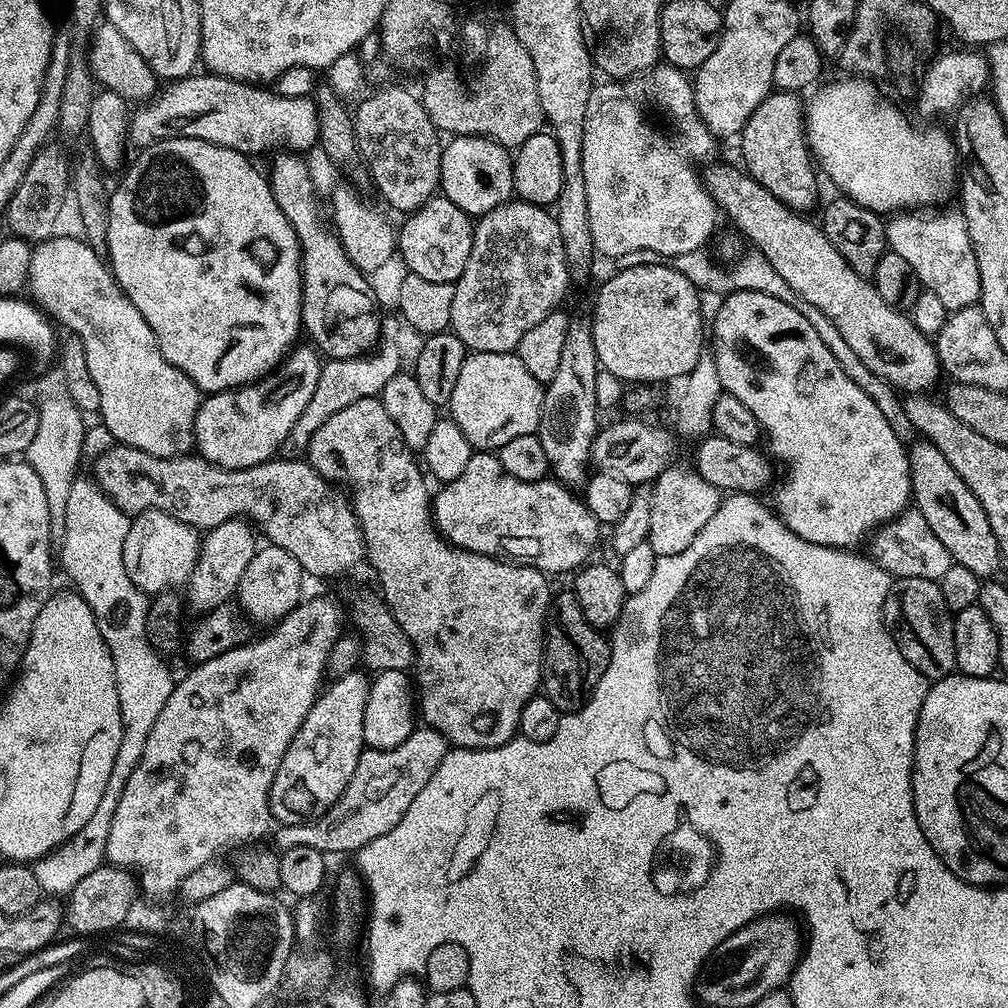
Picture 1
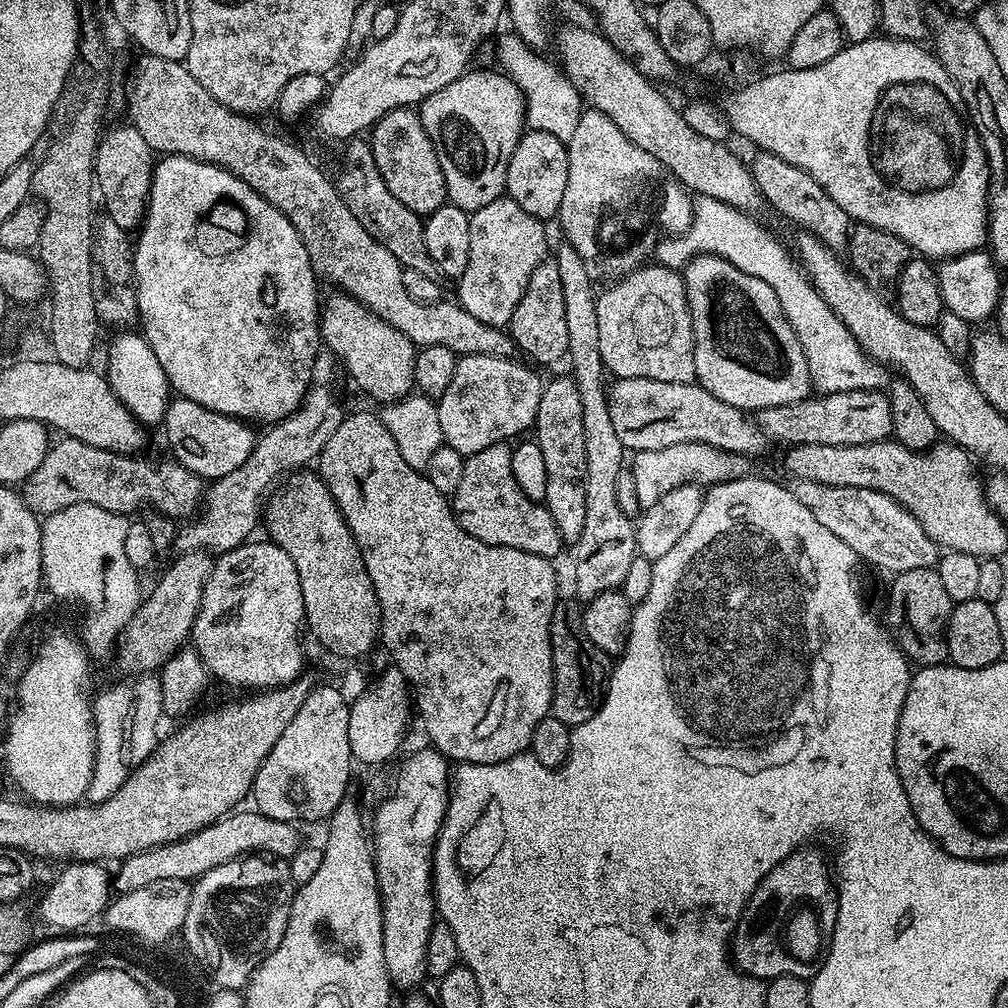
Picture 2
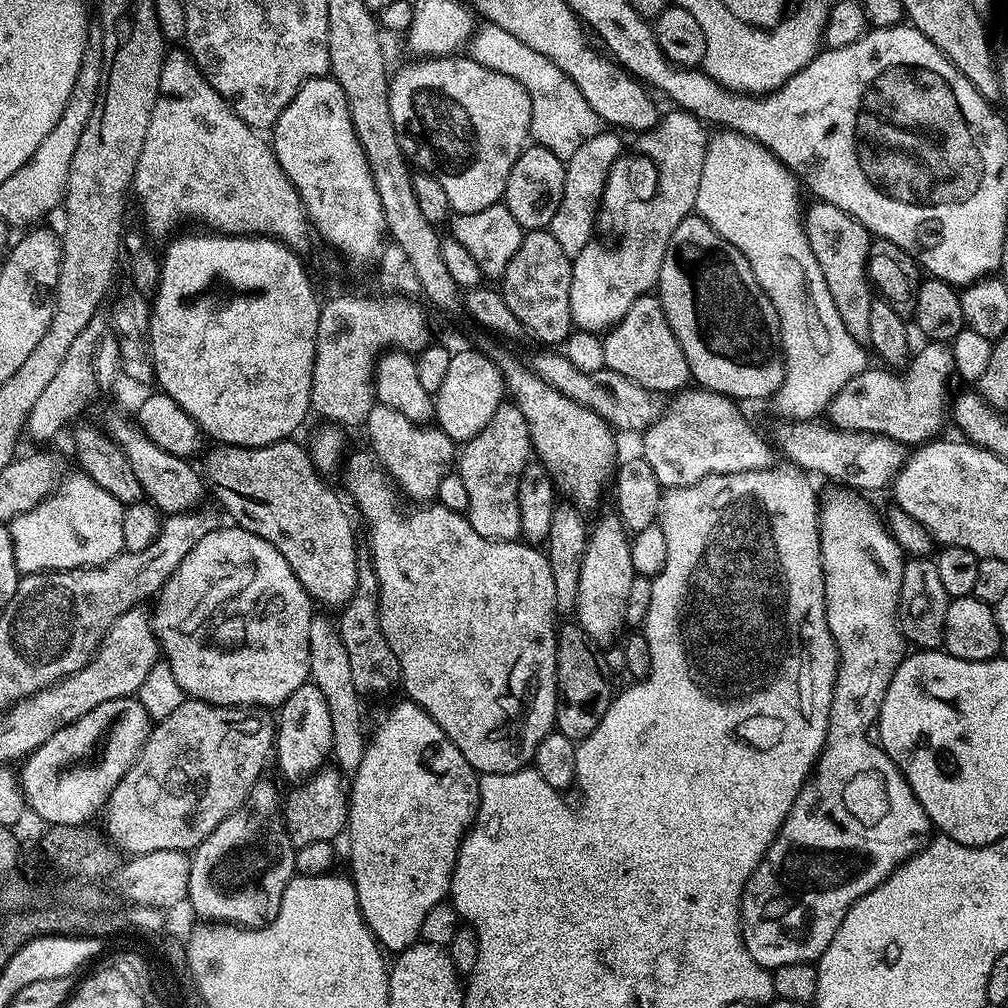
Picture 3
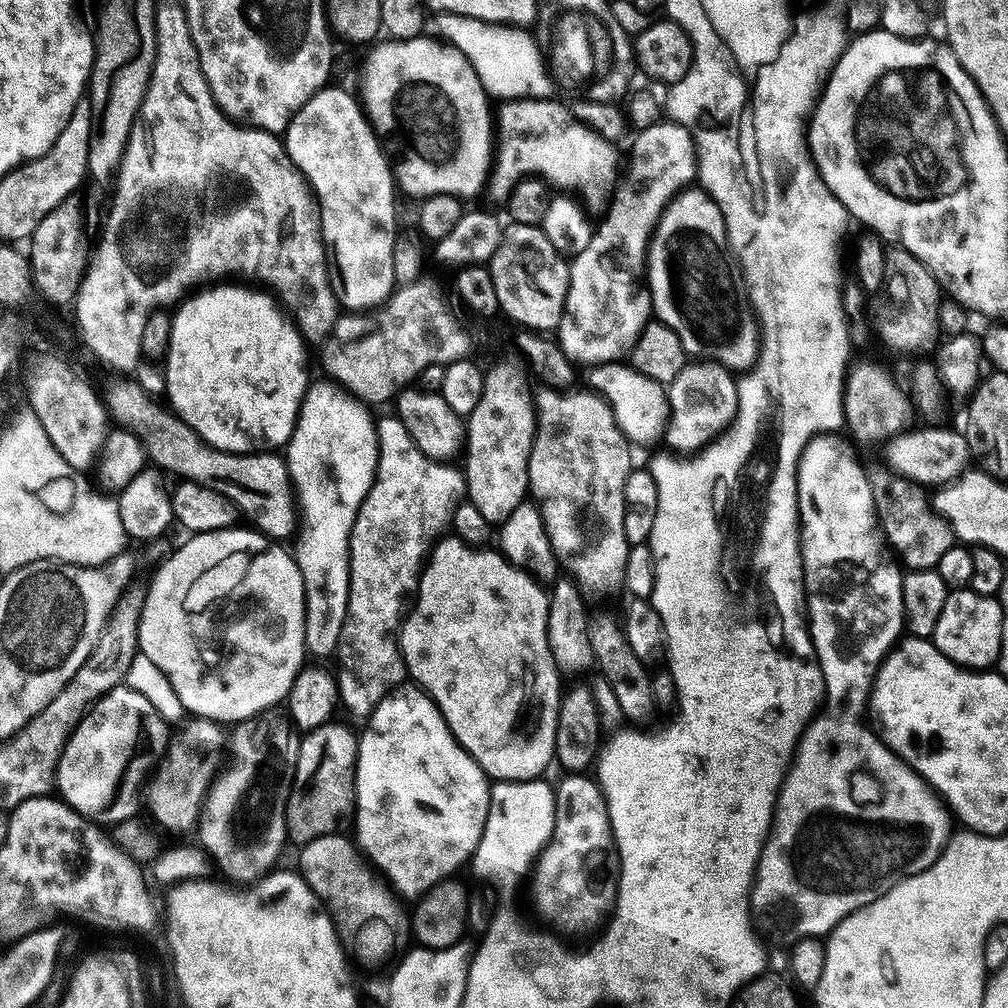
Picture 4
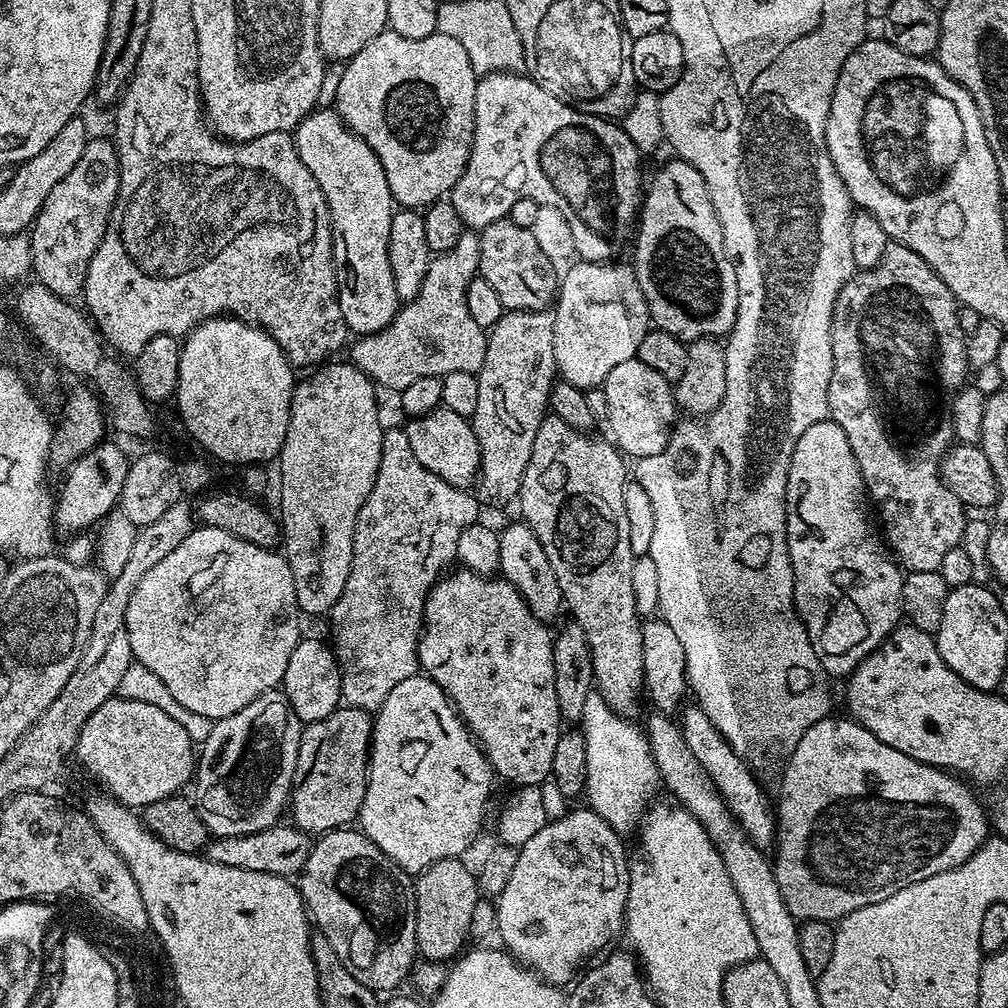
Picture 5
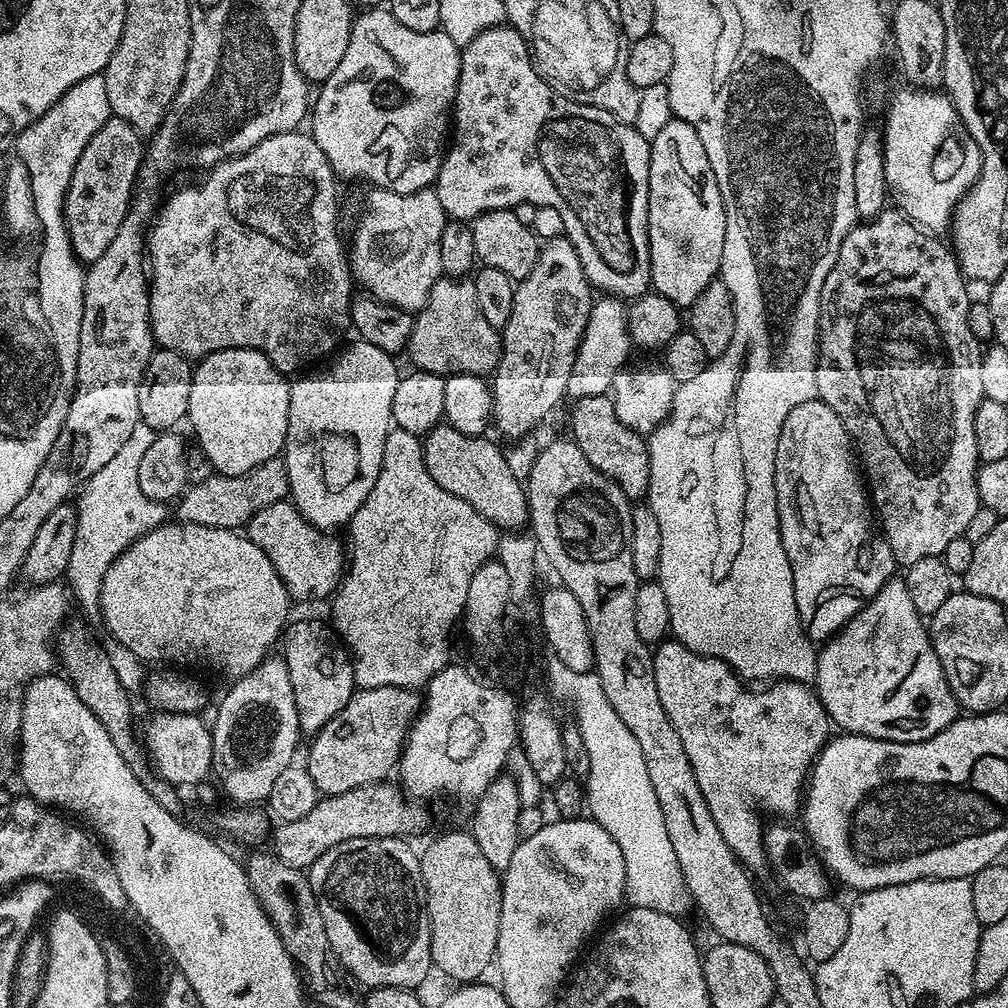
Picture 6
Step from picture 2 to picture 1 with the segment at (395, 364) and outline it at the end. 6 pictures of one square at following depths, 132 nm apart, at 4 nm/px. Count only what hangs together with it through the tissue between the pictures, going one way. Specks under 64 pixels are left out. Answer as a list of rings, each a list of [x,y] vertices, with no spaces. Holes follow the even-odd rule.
[[[280,150],[275,153],[270,171],[272,193],[286,218],[292,223],[294,234],[300,247],[300,280],[302,281],[302,328],[309,332],[311,343],[325,357],[341,360],[354,358],[373,351],[374,345],[381,339],[380,333],[380,304],[376,301],[376,292],[367,284],[365,273],[360,272],[344,252],[343,246],[336,234],[320,217],[320,204],[314,183],[310,180],[310,171],[303,155],[291,150]]]

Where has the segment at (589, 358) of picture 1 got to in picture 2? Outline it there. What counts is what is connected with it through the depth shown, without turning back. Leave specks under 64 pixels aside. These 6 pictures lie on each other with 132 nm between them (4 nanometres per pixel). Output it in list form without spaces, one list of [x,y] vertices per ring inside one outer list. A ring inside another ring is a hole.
[[[571,375],[556,376],[541,387],[534,439],[542,446],[546,462],[546,498],[542,503],[550,518],[554,518],[561,541],[574,546],[582,538],[582,526],[586,523],[586,438],[582,428],[582,398],[578,398],[578,386]]]

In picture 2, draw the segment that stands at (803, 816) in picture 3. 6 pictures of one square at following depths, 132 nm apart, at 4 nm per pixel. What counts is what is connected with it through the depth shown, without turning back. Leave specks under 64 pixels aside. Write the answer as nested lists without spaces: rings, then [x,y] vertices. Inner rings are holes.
[[[812,846],[795,849],[785,860],[778,862],[778,866],[774,866],[770,874],[762,878],[762,882],[758,882],[754,894],[749,898],[744,913],[736,924],[736,930],[730,937],[730,959],[733,965],[743,975],[754,976],[761,982],[779,976],[801,975],[802,969],[796,964],[815,965],[825,955],[836,925],[836,897],[830,879],[829,861],[827,864],[823,854],[815,852]]]

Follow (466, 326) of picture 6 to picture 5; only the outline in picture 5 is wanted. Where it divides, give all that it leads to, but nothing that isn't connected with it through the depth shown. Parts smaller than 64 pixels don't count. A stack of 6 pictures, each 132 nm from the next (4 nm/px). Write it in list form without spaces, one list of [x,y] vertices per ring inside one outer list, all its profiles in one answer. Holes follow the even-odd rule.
[[[465,230],[449,252],[429,259],[419,294],[401,307],[390,327],[381,330],[384,336],[380,336],[380,340],[384,340],[384,344],[392,340],[396,352],[380,352],[380,356],[388,356],[396,368],[384,368],[384,364],[372,368],[372,372],[376,372],[377,385],[384,380],[396,380],[396,384],[410,386],[414,378],[423,376],[442,378],[451,372],[479,373],[488,345],[488,340],[480,340],[482,332],[424,332],[424,320],[460,320],[460,316],[464,316],[466,288],[478,275],[479,267],[480,237],[472,230]]]

